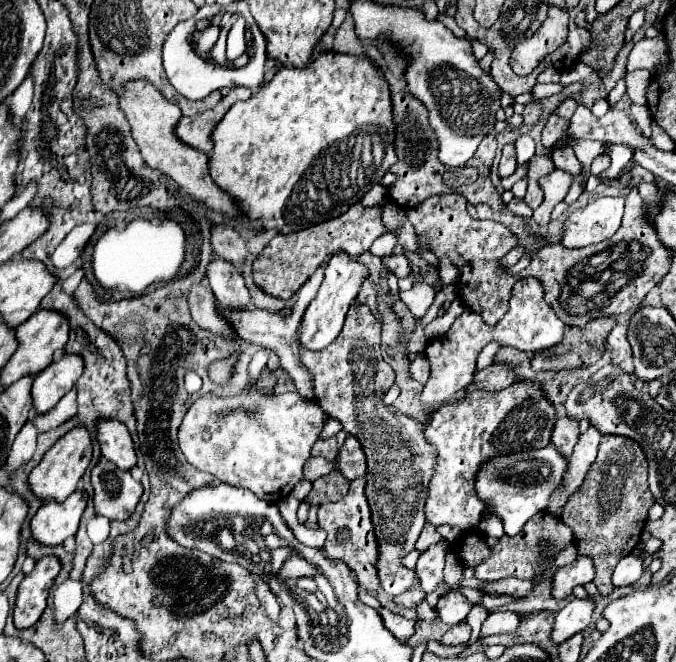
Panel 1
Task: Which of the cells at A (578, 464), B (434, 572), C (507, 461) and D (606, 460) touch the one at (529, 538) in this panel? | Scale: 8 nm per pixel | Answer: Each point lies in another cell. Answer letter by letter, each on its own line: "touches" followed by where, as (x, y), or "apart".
A: touches (552, 514)
B: apart
C: touches (524, 524)
D: touches (569, 528)

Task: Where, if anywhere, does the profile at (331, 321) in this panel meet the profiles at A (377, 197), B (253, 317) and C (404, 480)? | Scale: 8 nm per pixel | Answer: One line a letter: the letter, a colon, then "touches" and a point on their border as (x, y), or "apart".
A: apart
B: touches (312, 298)
C: touches (337, 335)

